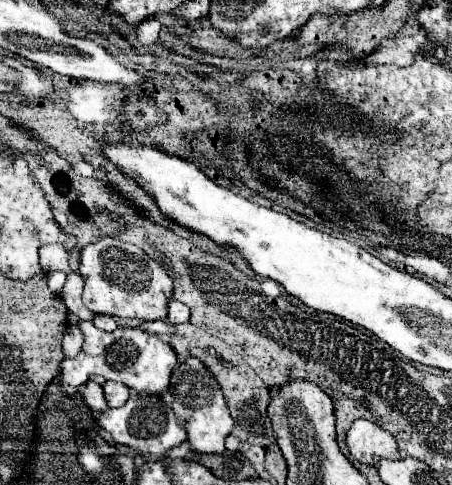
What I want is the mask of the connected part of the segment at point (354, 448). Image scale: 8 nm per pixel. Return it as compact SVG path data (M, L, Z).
M367 419L353 421L347 433L347 447L359 463L367 465L379 465L381 459L399 459L399 449L393 435L381 431L375 423L367 423Z

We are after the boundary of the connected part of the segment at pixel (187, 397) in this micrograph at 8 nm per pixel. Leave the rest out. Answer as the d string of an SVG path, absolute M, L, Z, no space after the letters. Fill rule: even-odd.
M187 359L185 363L177 365L171 375L171 395L173 395L173 413L179 425L187 433L187 441L195 453L223 453L225 451L225 437L233 429L233 419L225 407L225 399L217 381L199 359Z

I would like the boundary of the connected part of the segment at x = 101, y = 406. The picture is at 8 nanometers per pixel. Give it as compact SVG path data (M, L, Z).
M87 381L85 387L83 387L83 391L81 391L81 395L83 395L83 399L85 399L85 403L89 407L93 407L97 411L107 411L109 409L109 405L103 401L105 397L103 397L101 385L97 385L95 381Z

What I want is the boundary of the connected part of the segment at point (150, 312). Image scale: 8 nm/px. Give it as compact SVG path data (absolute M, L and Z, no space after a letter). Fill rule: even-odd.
M103 237L97 243L83 247L79 275L85 281L83 303L93 313L143 321L167 317L167 303L173 295L173 281L157 261L131 243Z

